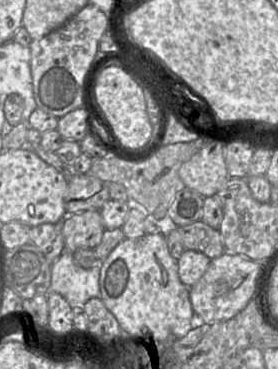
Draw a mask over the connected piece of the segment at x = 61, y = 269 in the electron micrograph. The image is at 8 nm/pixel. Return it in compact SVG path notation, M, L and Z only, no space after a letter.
M65 250L51 265L50 291L63 296L73 310L76 306L84 306L91 298L100 297L99 279L100 264L87 269L82 268L75 263L73 254Z

